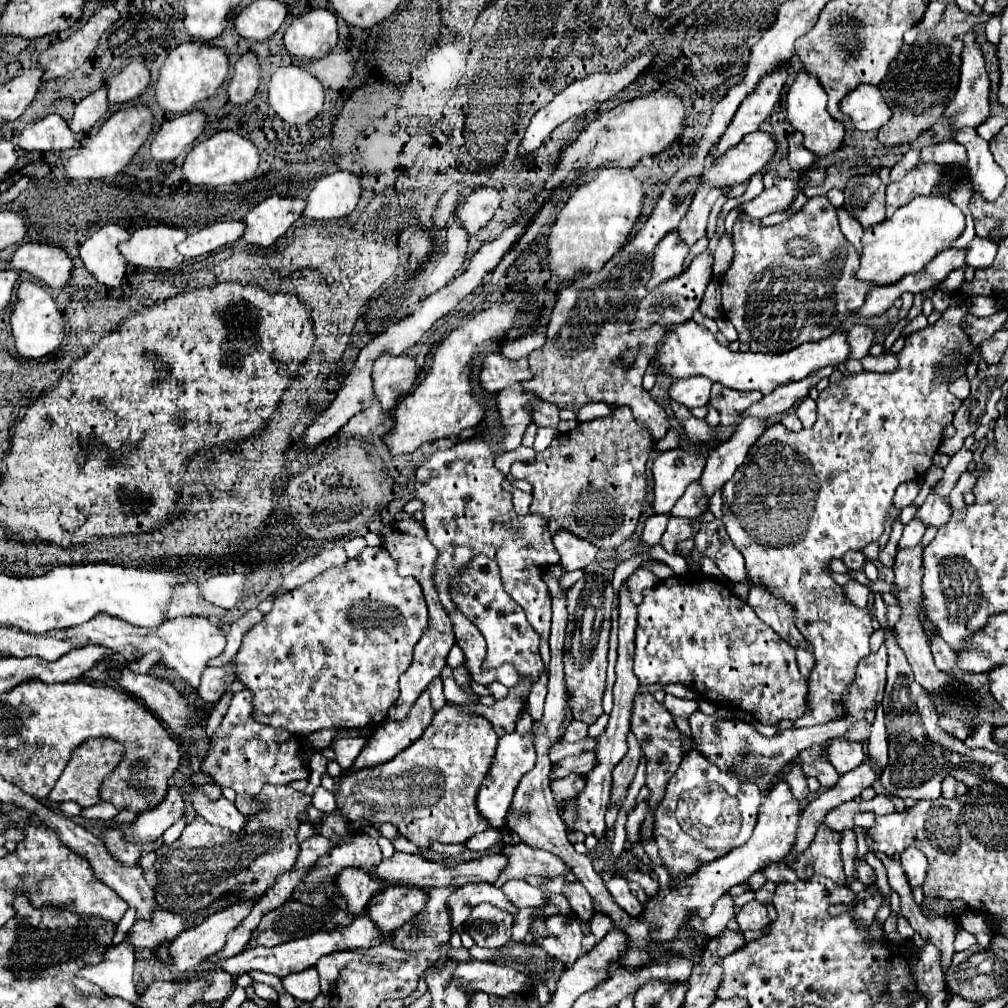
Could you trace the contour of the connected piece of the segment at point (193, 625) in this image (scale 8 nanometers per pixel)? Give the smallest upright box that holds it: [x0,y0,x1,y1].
[62,613,226,689]

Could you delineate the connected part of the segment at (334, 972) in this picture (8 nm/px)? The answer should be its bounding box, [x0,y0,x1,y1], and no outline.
[316,951,366,993]

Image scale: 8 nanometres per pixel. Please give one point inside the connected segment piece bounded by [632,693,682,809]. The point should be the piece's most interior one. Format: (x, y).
(653, 726)

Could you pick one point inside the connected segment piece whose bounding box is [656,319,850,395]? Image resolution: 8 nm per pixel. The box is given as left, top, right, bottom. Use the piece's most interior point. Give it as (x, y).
(690, 349)

